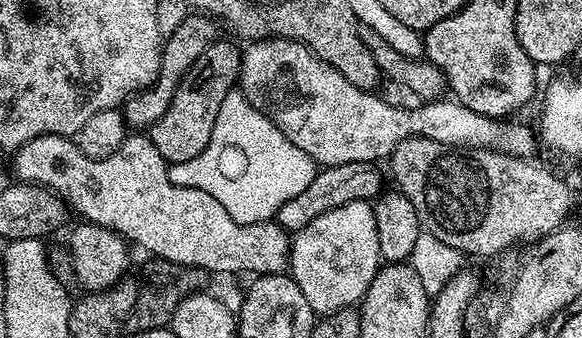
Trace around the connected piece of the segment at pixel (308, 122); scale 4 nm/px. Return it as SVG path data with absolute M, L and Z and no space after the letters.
M268 37L265 41L250 42L242 50L242 57L240 59L240 73L237 82L238 92L245 95L245 99L249 99L249 103L253 103L253 107L257 107L257 111L261 111L267 115L274 125L281 130L285 135L285 139L289 139L289 143L293 143L297 147L301 147L301 151L305 151L305 155L309 155L316 166L326 167L329 165L336 165L337 163L361 163L362 161L373 161L376 163L390 158L391 153L402 143L405 139L410 137L424 137L425 139L433 139L437 143L445 143L446 145L464 145L470 149L493 149L501 153L510 153L513 157L530 158L531 152L534 151L535 145L537 149L537 137L527 125L509 125L503 119L496 119L494 117L486 117L477 111L469 111L469 107L465 107L462 103L454 99L436 99L433 101L423 101L416 109L398 109L395 105L390 105L383 97L378 97L380 94L375 91L368 91L365 89L358 89L353 87L353 83L349 83L349 79L345 79L345 75L341 75L341 71L337 71L337 67L333 67L329 63L325 63L318 57L312 49L300 43L300 41L290 41L284 37Z

